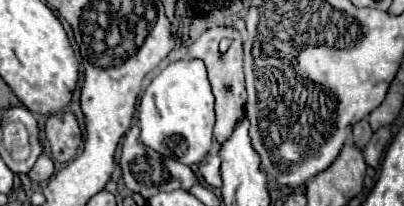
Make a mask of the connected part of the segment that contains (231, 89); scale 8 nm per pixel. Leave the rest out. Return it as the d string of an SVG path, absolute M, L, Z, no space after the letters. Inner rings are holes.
M218 26L206 30L192 46L190 46L190 56L204 60L208 68L208 80L212 84L212 92L216 98L216 126L214 126L214 138L222 144L230 134L234 132L234 126L244 118L244 106L246 106L246 90L244 90L244 72L242 72L242 38L236 28L228 26ZM222 38L230 38L230 50L222 54L218 50L218 44Z

